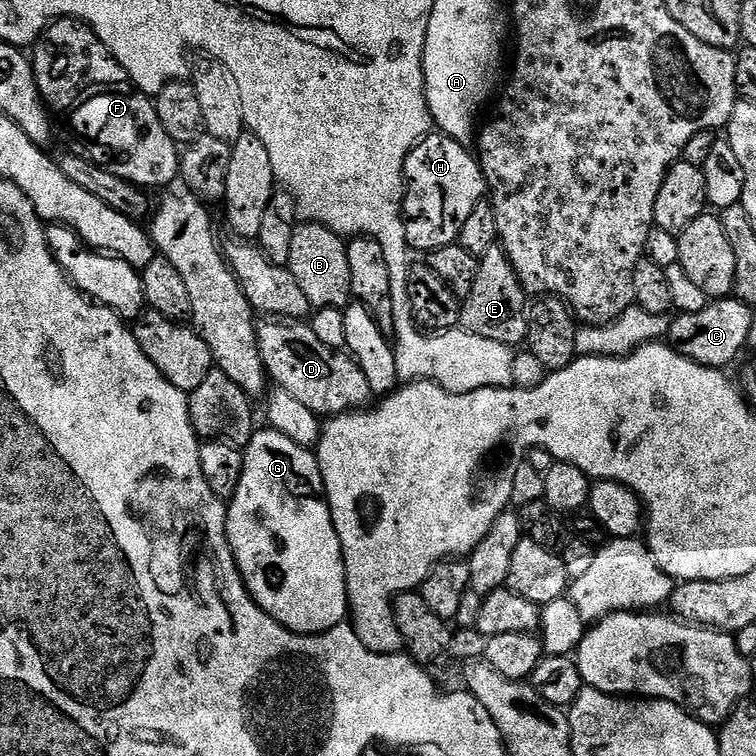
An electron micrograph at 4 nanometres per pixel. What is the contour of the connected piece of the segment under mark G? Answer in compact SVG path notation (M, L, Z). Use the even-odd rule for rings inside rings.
M253 431L252 441L243 449L242 478L238 490L226 504L226 530L236 569L240 571L252 601L282 627L302 636L329 632L334 626L345 623L349 615L348 587L342 546L332 525L328 501L324 499L320 464L309 449L290 442L286 434L263 431Z

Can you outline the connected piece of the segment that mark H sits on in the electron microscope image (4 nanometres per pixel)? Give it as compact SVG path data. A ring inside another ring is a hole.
M429 134L412 149L412 153L404 159L404 225L406 226L406 242L409 249L416 248L421 254L438 250L447 244L457 243L460 231L466 223L466 218L474 211L486 196L486 181L484 171L480 169L479 159L467 152L465 145L459 140L452 140L443 134Z

